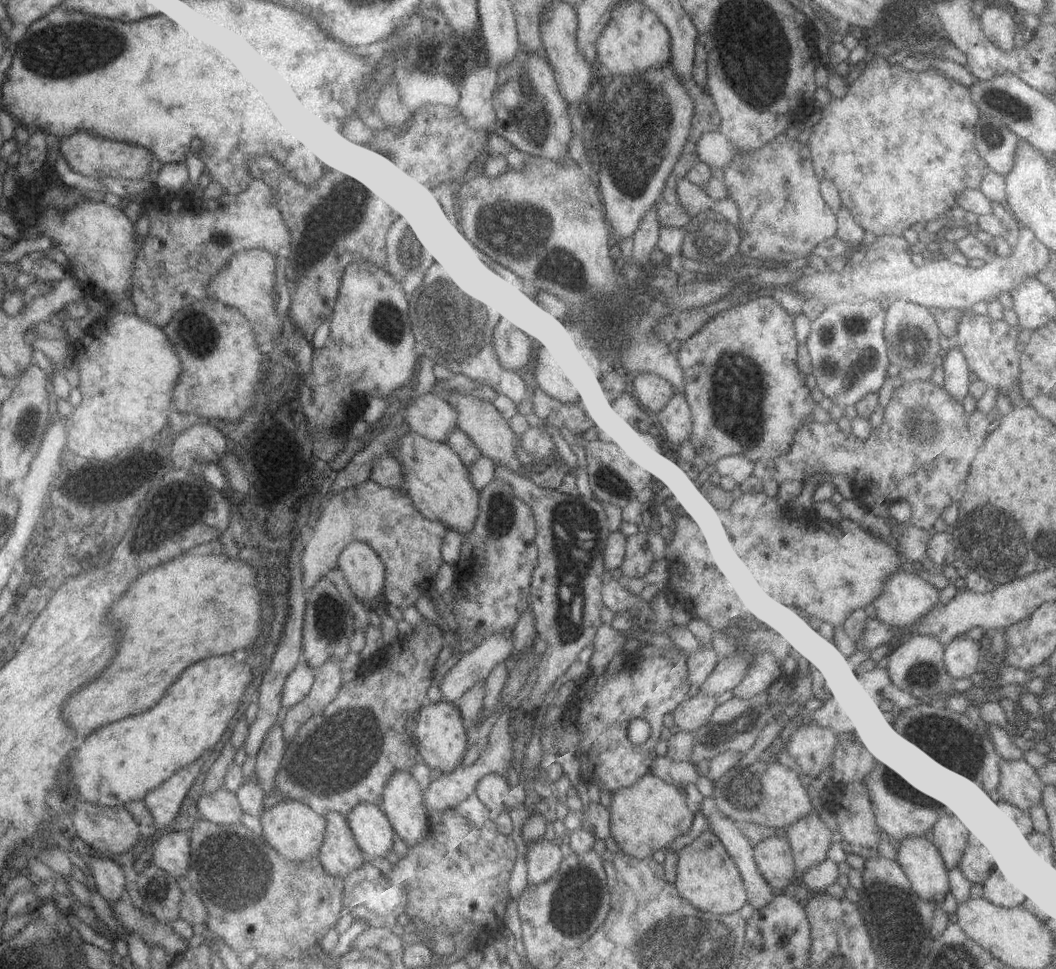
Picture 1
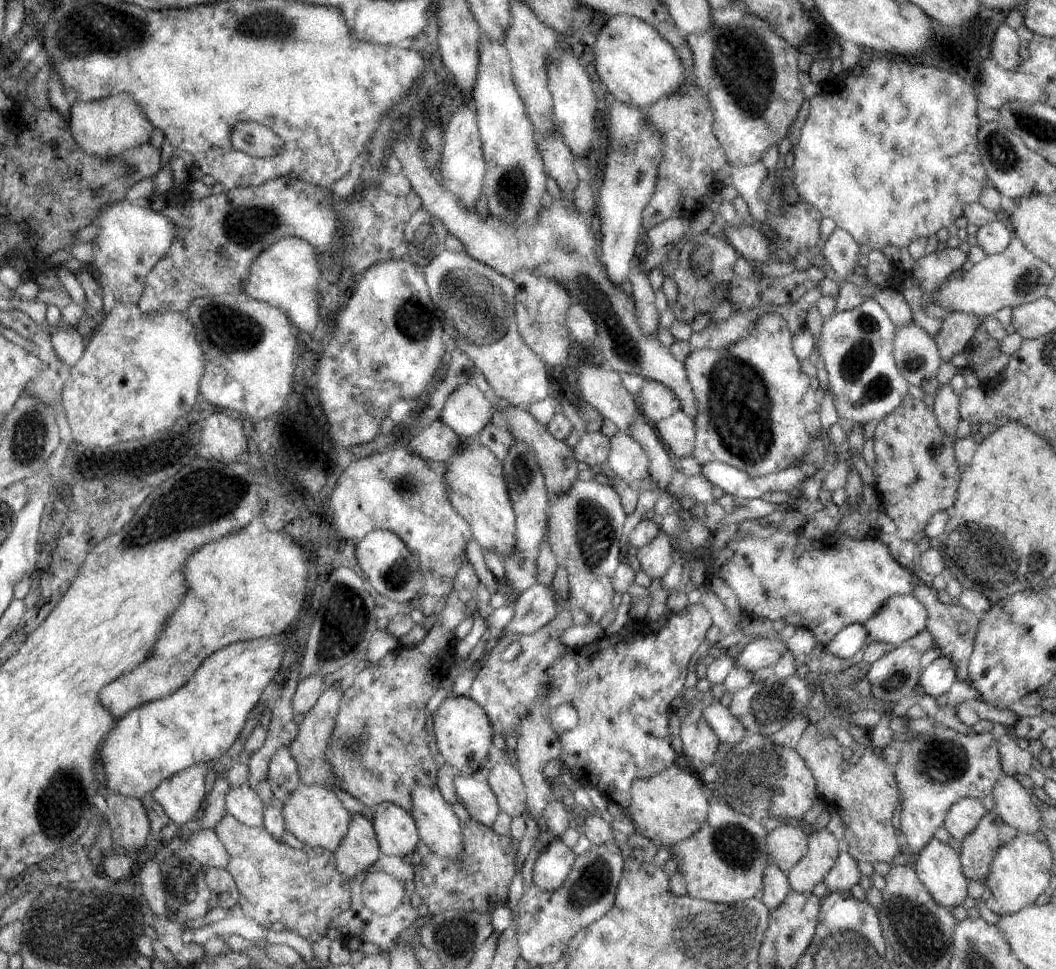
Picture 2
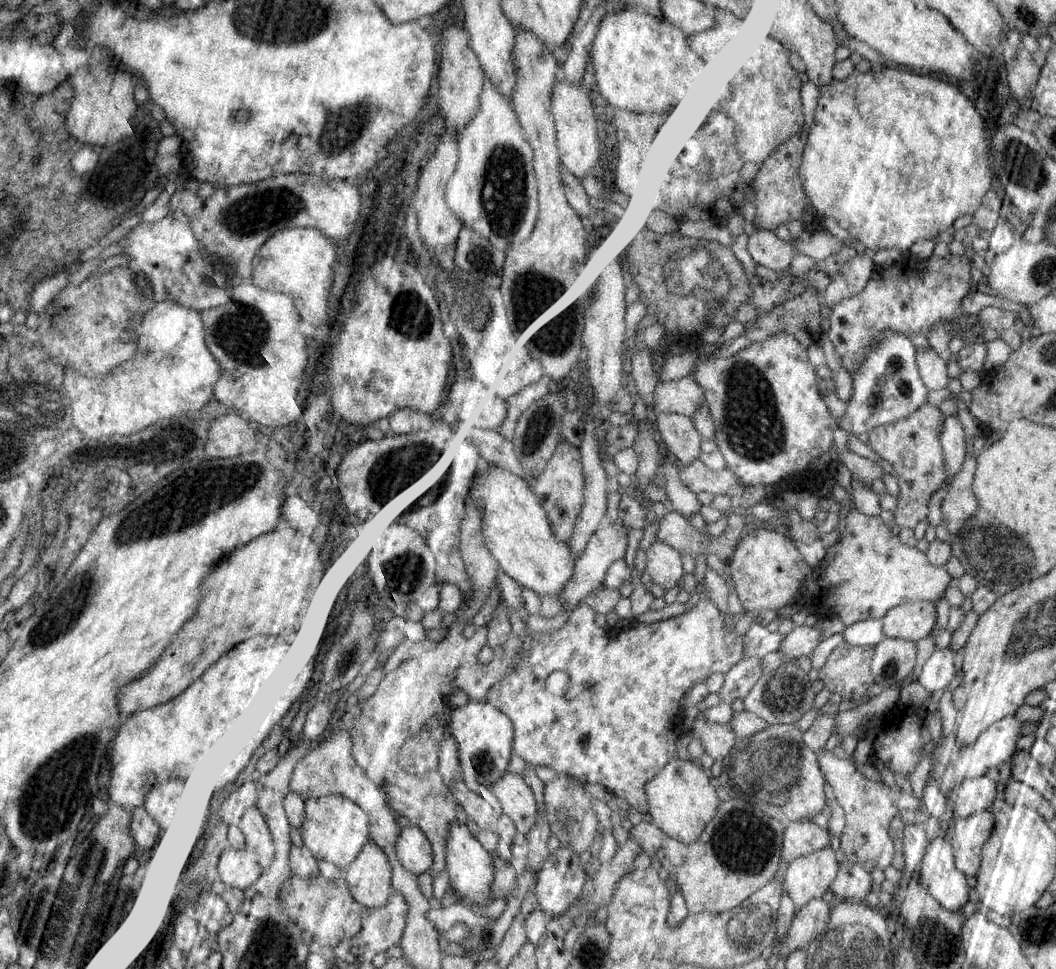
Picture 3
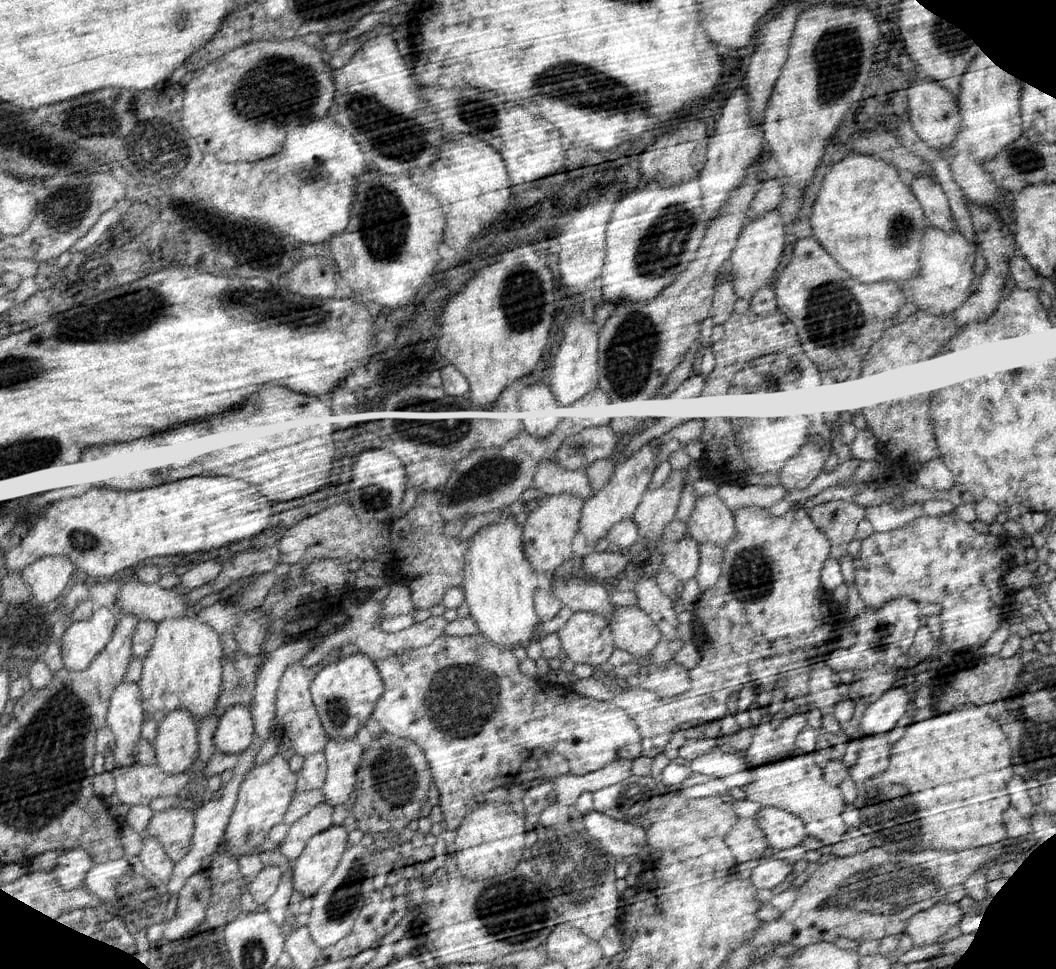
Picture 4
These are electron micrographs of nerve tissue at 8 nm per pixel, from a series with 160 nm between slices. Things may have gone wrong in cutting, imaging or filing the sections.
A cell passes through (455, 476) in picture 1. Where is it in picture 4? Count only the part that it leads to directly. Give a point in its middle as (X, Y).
(500, 584)

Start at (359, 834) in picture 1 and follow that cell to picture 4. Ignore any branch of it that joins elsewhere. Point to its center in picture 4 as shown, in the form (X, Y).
(235, 733)

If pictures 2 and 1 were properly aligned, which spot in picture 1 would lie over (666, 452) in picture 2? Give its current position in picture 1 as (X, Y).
(667, 450)

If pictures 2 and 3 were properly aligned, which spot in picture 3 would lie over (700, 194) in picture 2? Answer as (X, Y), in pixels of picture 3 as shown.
(705, 193)

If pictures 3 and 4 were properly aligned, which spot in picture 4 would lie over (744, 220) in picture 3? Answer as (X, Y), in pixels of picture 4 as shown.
(846, 365)

